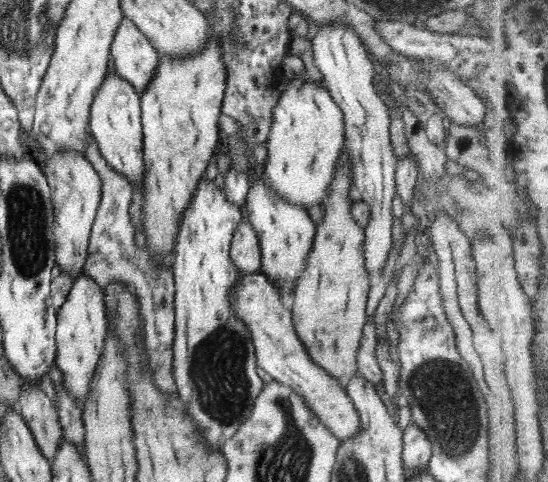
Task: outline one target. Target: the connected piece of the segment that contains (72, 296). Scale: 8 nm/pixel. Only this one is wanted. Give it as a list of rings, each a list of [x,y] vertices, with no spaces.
[[[87,275],[75,279],[69,289],[67,301],[56,314],[57,369],[63,373],[65,391],[83,410],[87,395],[91,391],[91,377],[95,375],[95,365],[99,363],[99,357],[101,357],[103,345],[105,345],[105,335],[107,335],[108,315],[103,289]]]

